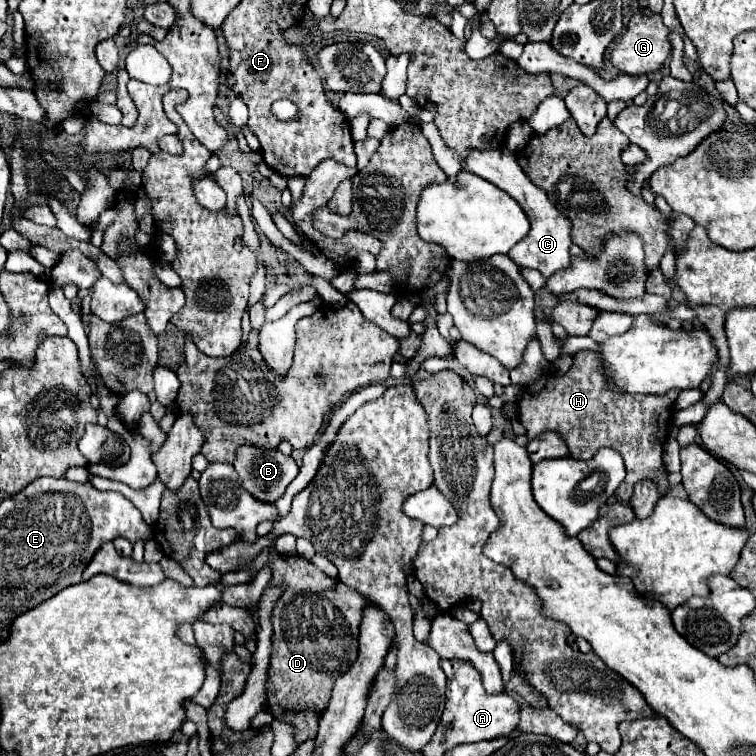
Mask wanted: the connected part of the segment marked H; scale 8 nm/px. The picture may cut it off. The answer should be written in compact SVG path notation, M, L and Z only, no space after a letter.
M579 351L573 357L573 365L565 375L545 373L531 387L525 389L517 407L519 421L527 429L527 437L533 439L545 431L557 431L569 451L571 457L593 457L597 449L611 447L621 453L627 479L615 491L617 501L629 501L633 495L633 485L639 479L653 479L661 495L667 495L667 471L661 459L663 443L667 439L667 419L671 419L671 407L677 399L679 391L667 391L665 395L629 395L613 389L605 379L605 369L597 353Z

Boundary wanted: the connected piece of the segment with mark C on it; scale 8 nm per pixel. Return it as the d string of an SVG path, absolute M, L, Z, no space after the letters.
M499 149L497 151L469 151L467 159L463 159L463 169L487 179L493 185L497 185L499 189L509 193L523 207L525 215L531 221L531 231L507 255L513 261L517 261L517 265L537 269L543 277L549 277L555 271L569 267L569 263L571 263L571 255L569 255L571 221L561 211L557 211L557 207L547 199L545 191L541 191L537 185L533 185L529 181L529 177L519 167L517 159L513 159L513 157L515 155L509 149L503 149L503 151L499 151Z

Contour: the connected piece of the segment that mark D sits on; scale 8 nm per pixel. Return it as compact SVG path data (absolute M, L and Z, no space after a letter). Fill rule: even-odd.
M277 555L277 561L271 563L271 571L273 575L269 585L281 587L281 595L271 613L273 651L267 671L267 705L275 719L295 727L297 745L301 745L315 739L317 721L327 709L335 679L349 671L357 659L359 623L365 599L361 599L361 595L357 595L351 587L345 587L339 579L329 579L325 573L317 571L317 567L311 567L311 561L301 555Z

